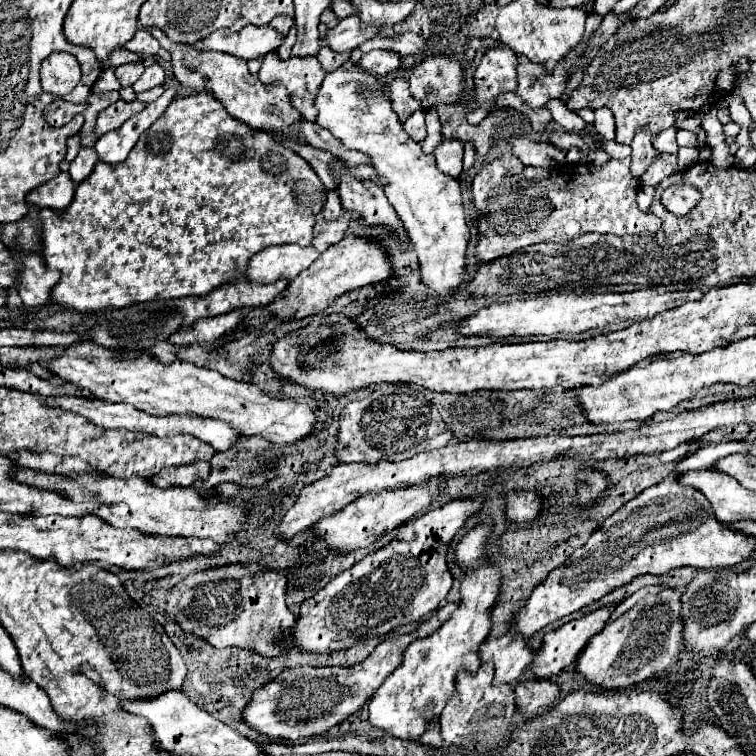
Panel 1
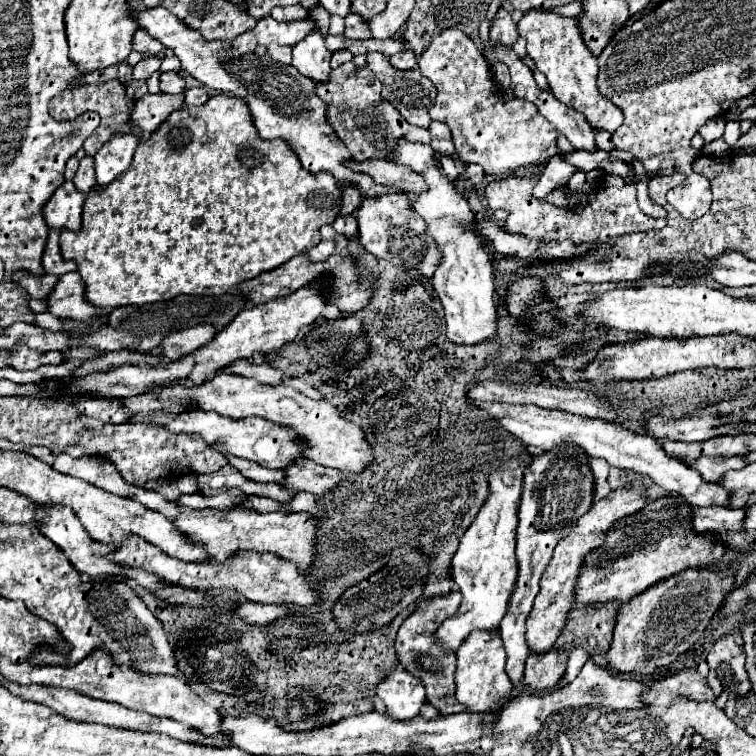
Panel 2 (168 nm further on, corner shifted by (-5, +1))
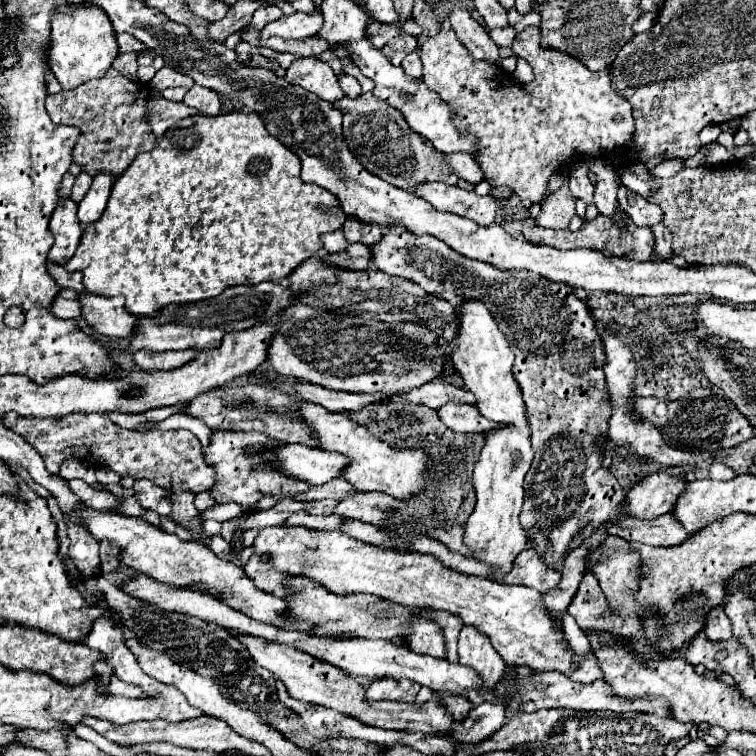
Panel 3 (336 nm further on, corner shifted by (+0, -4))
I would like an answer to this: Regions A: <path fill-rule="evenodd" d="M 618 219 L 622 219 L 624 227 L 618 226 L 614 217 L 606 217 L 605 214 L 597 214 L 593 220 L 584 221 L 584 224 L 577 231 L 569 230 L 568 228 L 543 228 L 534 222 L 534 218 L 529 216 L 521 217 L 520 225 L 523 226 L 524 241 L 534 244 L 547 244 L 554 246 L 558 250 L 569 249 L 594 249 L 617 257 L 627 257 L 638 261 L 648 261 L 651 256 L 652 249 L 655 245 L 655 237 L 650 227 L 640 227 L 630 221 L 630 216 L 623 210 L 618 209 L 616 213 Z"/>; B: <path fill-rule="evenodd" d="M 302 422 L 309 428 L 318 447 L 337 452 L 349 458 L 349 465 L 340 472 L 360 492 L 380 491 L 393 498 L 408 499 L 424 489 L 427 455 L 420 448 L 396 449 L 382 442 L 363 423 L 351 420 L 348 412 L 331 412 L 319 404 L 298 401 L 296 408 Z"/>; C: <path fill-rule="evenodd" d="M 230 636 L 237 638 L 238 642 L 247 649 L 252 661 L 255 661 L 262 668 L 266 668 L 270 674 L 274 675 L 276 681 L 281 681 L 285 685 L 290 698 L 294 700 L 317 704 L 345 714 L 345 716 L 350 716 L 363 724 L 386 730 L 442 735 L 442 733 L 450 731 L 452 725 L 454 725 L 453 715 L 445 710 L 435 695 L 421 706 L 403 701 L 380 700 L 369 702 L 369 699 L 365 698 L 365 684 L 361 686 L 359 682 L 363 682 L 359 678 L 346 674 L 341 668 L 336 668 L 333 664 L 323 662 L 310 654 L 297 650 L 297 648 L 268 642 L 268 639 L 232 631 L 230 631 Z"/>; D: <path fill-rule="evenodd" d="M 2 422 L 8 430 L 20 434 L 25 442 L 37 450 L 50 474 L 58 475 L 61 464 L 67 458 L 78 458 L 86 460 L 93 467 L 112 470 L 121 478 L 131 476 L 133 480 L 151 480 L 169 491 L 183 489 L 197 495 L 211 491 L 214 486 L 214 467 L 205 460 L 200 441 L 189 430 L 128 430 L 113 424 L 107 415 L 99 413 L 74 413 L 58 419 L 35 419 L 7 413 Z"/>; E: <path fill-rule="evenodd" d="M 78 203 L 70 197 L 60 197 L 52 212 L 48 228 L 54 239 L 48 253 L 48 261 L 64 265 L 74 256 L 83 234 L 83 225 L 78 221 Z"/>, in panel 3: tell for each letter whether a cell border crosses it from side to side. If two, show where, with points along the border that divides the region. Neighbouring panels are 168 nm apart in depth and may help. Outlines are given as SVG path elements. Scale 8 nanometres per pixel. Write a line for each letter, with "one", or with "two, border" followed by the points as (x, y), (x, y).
A: one
B: one
C: one
D: one
E: one

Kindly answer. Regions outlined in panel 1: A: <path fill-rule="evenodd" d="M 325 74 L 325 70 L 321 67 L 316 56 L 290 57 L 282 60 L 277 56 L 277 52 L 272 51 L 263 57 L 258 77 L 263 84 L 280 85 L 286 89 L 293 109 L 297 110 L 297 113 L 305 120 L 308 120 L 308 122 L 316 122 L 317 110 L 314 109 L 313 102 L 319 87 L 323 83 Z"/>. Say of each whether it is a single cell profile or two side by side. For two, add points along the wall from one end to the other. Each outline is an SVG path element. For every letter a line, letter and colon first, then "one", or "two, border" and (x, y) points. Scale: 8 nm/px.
A: one

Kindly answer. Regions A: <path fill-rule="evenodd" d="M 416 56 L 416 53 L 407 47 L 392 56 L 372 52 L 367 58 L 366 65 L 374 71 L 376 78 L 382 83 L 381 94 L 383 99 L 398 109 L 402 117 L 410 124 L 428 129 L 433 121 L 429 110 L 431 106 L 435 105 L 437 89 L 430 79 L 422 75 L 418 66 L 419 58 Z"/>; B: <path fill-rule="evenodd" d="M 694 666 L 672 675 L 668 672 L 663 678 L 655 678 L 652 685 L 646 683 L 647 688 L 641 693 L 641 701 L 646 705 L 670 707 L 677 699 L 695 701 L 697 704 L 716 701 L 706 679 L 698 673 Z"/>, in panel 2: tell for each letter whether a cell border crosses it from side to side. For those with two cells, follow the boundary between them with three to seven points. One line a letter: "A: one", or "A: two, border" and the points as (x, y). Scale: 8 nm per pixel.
A: two, border (390, 56), (389, 62), (397, 68), (418, 68)
B: one

